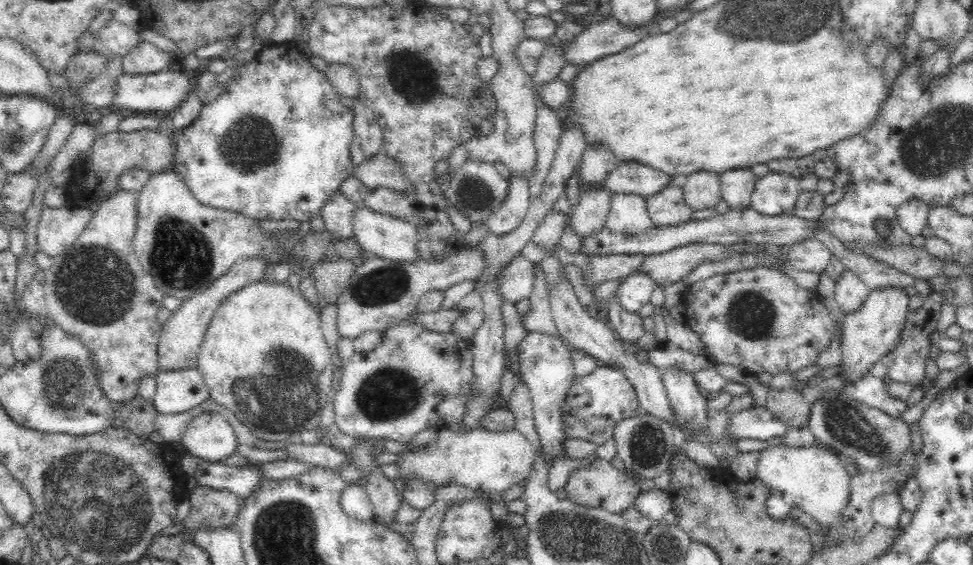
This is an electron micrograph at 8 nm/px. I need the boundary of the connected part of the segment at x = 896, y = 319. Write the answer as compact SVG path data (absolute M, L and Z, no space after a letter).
M876 288L871 290L858 310L844 315L841 324L841 361L838 375L844 379L846 385L854 385L867 376L874 363L883 360L898 344L908 311L909 297L904 288Z

